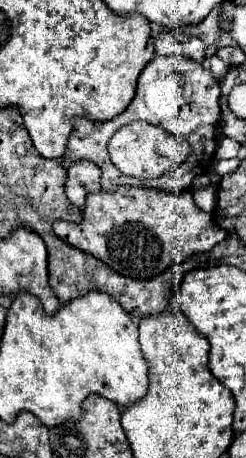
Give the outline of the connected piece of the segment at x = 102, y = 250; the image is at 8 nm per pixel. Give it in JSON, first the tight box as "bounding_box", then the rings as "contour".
{"bounding_box":[54,186,228,278],"contour":[[[120,186],[112,192],[88,194],[82,222],[72,224],[60,220],[54,222],[54,230],[70,246],[96,256],[118,274],[132,278],[152,278],[190,254],[212,250],[228,236],[226,230],[216,228],[208,212],[194,204],[188,190],[172,194],[138,186]]]}

